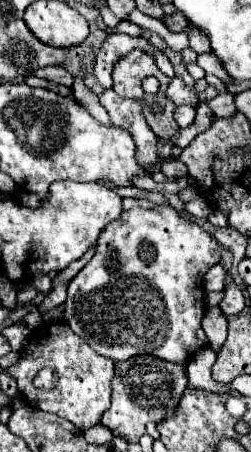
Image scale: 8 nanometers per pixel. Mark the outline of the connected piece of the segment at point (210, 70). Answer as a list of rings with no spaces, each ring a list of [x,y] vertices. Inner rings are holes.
[[[206,52],[206,54],[198,54],[198,66],[204,68],[206,74],[214,74],[218,76],[222,82],[232,82],[232,78],[228,76],[228,72],[224,70],[224,66],[220,64],[220,60],[212,54],[212,52]]]

